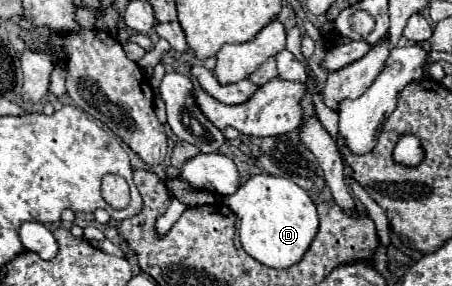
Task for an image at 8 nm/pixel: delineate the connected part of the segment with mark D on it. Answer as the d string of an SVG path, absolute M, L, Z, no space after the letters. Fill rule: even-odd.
M265 173L255 175L233 195L223 197L223 203L227 203L239 217L239 241L243 249L267 267L285 269L299 263L317 235L319 219L315 203L305 189L287 177L273 177Z

